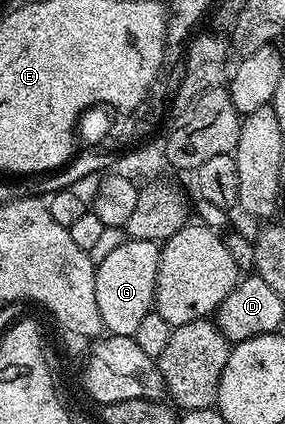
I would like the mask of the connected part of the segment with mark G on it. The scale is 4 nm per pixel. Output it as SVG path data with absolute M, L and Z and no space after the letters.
M129 237L123 240L123 243L116 244L102 260L97 260L94 269L96 305L100 308L102 326L109 334L132 337L140 326L140 320L154 306L160 247L152 241L140 241Z

